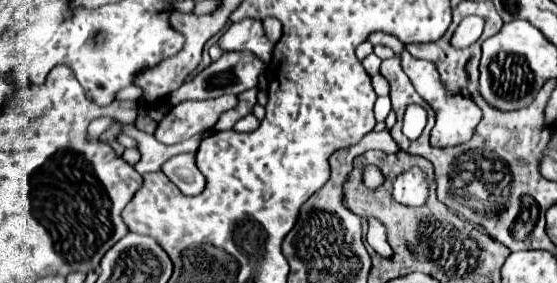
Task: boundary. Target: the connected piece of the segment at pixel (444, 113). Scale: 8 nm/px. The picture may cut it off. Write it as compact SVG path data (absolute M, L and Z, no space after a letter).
M402 51L400 53L400 65L404 69L404 73L410 77L412 85L416 87L418 95L422 95L422 99L434 109L436 113L436 125L430 133L430 145L434 147L454 147L454 145L462 145L466 141L472 139L472 133L476 129L476 125L480 123L482 119L482 111L480 107L466 95L466 93L460 93L458 97L444 91L442 83L440 83L440 75L434 67L434 63L430 61L422 61L422 59L414 59L410 53Z

